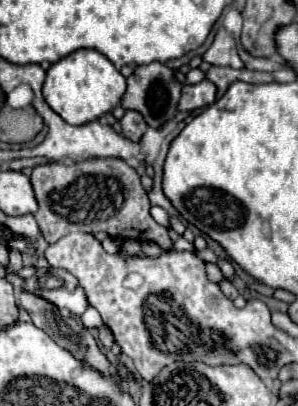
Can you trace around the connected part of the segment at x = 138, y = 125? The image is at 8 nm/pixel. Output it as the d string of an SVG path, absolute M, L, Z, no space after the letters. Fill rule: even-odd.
M128 109L128 111L124 113L124 117L120 119L120 123L122 123L124 137L128 137L128 139L132 139L132 141L140 141L140 137L142 137L142 135L146 133L146 129L148 129L144 117L142 117L138 111L134 111L134 109Z

